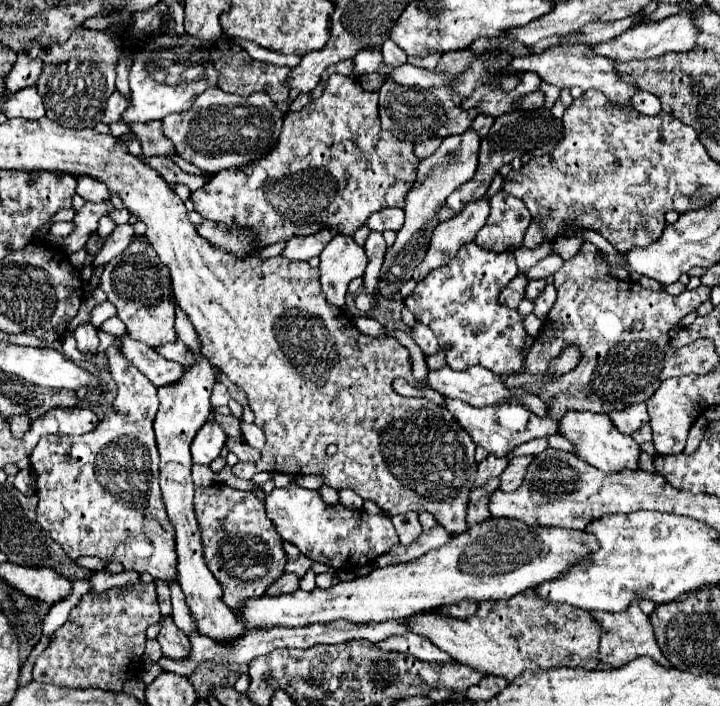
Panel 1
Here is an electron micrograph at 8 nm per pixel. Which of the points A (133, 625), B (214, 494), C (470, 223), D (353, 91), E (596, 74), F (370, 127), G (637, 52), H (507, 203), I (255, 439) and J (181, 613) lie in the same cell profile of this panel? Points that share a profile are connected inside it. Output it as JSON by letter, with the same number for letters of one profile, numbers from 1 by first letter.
{"A":1,"B":2,"C":3,"D":4,"E":5,"F":4,"G":6,"H":7,"I":8,"J":9}

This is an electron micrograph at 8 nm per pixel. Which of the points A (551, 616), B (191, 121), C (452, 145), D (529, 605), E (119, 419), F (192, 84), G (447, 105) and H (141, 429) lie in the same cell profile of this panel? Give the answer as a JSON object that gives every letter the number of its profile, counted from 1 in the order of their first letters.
{"A":1,"B":2,"C":3,"D":1,"E":4,"F":5,"G":6,"H":4}

